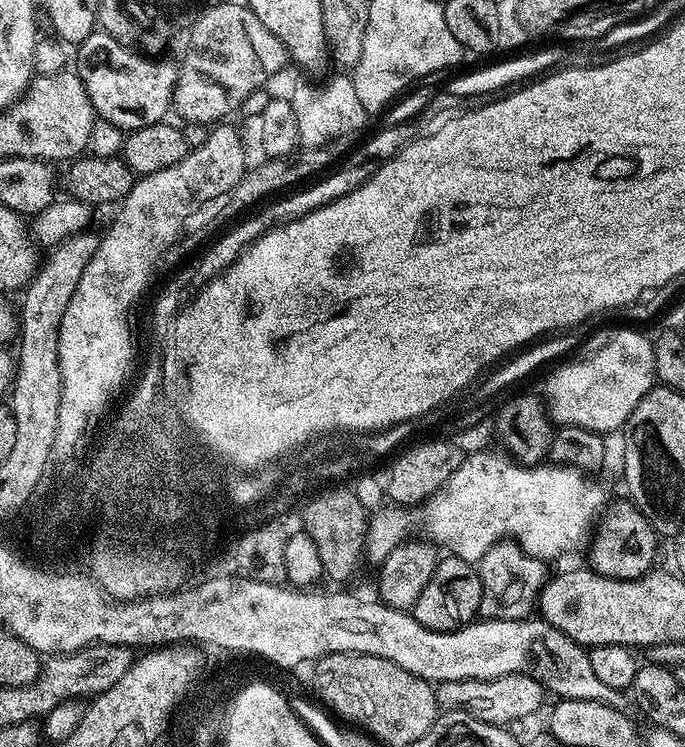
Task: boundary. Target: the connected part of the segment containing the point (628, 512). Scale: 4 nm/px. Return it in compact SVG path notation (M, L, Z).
M623 499L617 504L610 505L608 509L603 509L590 536L592 549L588 552L587 563L591 571L597 572L600 576L609 576L612 580L637 580L653 571L655 564L652 563L656 560L658 534L650 526L648 519L636 509L631 499Z

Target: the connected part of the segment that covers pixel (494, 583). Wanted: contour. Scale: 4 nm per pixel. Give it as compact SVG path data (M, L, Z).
M497 540L478 565L482 588L479 615L490 620L529 619L537 607L540 592L550 579L548 568L545 561L527 556L516 541Z

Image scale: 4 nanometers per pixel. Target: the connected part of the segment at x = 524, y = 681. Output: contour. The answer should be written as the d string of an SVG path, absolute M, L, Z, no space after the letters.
M521 672L497 680L441 680L435 685L436 701L444 712L465 712L487 724L512 726L515 720L524 720L531 712L541 711L544 687L534 678Z

